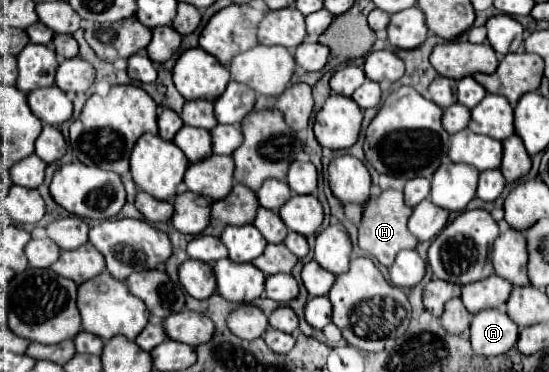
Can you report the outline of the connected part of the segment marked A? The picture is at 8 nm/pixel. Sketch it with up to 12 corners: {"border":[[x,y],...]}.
{"border":[[501,310],[471,322],[475,354],[505,354],[519,336]]}

